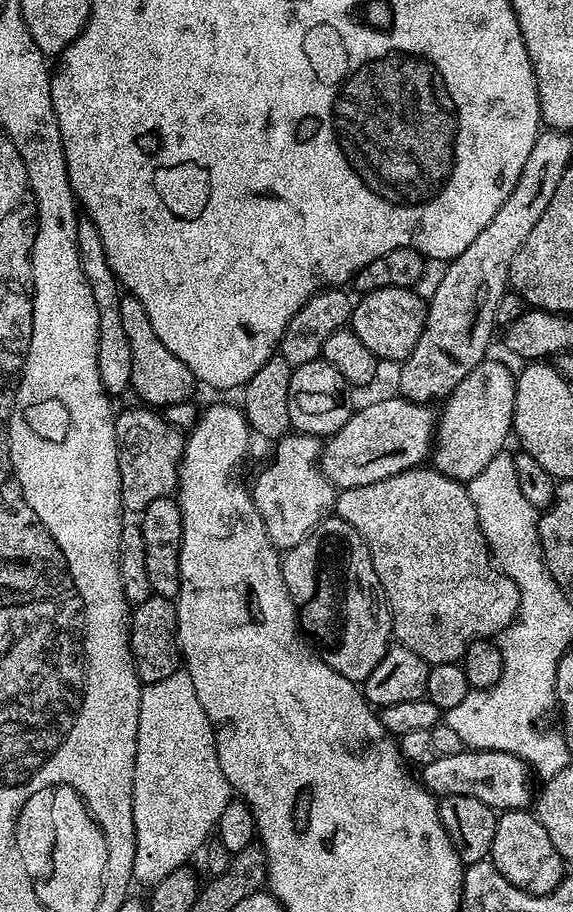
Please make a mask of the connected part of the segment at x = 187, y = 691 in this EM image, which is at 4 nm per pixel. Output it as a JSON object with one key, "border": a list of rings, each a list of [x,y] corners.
{"border":[[[179,670],[170,677],[153,684],[144,684],[140,689],[140,713],[138,714],[138,742],[136,743],[136,757],[134,758],[134,790],[132,791],[132,805],[134,806],[134,874],[133,881],[139,886],[151,888],[174,869],[183,867],[196,851],[205,847],[206,841],[213,835],[218,818],[222,818],[222,810],[234,799],[230,782],[226,782],[226,774],[222,774],[222,766],[218,766],[216,753],[216,739],[210,718],[198,702],[198,693],[194,691],[194,681],[187,670]]]}

